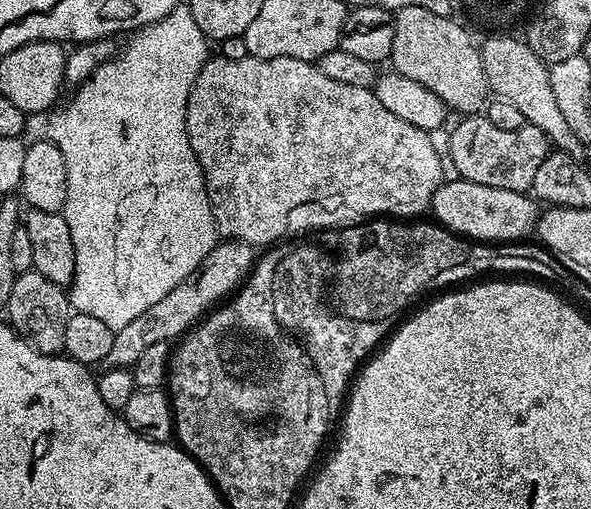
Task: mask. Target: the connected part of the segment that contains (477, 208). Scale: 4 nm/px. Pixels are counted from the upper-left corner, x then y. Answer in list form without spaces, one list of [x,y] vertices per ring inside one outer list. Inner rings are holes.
[[[444,182],[437,188],[431,201],[430,213],[438,225],[446,226],[452,234],[462,236],[484,244],[515,244],[526,239],[527,233],[534,231],[537,226],[537,202],[534,197],[521,191],[506,191],[505,188],[491,188],[483,184],[456,184]]]

